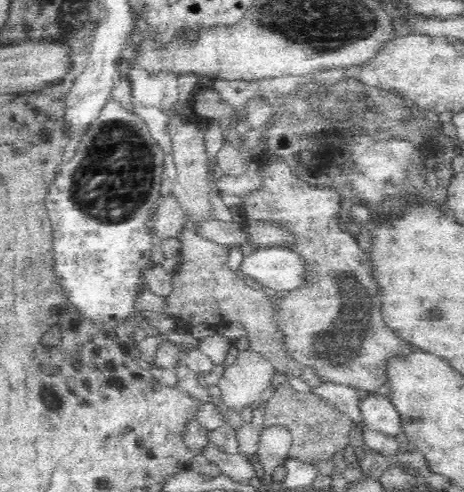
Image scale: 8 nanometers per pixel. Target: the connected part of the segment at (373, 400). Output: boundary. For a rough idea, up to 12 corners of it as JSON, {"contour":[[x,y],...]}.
{"contour":[[388,394],[359,402],[365,428],[393,437],[402,431]]}

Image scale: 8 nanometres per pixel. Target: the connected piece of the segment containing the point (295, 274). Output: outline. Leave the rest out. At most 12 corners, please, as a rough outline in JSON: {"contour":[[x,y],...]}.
{"contour":[[264,247],[244,255],[240,272],[269,290],[303,283],[299,254]]}

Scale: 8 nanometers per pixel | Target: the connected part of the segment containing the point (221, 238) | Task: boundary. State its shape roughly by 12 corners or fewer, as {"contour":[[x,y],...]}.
{"contour":[[215,218],[195,224],[198,236],[226,247],[247,242],[241,224]]}

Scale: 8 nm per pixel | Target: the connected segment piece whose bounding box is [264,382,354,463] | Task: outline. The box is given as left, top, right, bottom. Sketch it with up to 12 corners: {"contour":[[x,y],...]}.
{"contour":[[288,382],[265,402],[265,425],[282,424],[288,456],[331,460],[348,446],[352,419]]}

